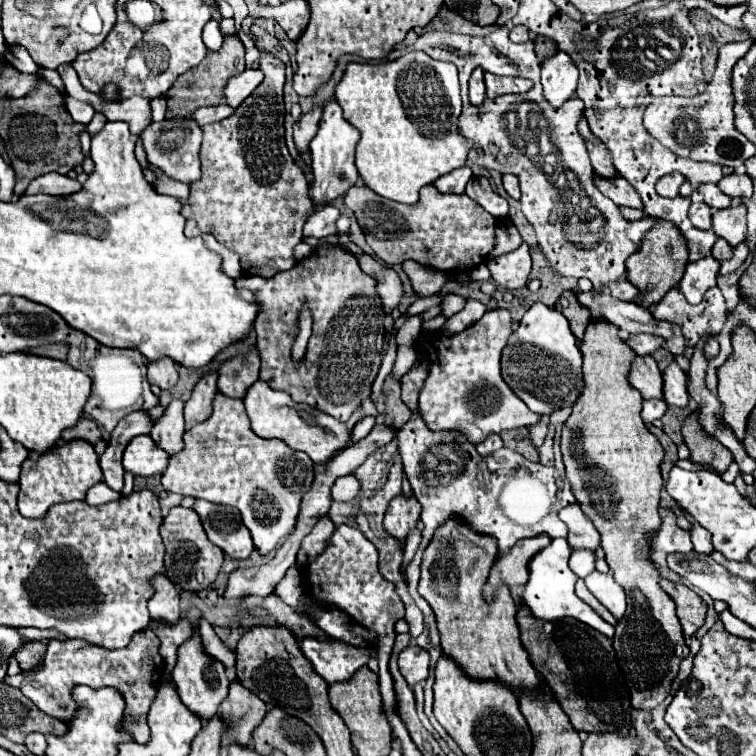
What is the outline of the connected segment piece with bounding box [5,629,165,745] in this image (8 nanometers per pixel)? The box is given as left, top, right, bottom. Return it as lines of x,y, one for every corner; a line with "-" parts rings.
139,631
133,635
131,643
123,649
103,649
91,645
83,639
67,639
67,641
49,641
47,653
39,667
31,671
21,671
19,675
5,677
5,681
13,687
19,687
23,695
27,695
41,711
53,715
61,721
71,719
75,713
75,701
71,699
71,687
75,685
89,685
89,687
115,687
123,691
127,711
125,711
125,727
131,731
133,739
141,745
149,741
149,725
147,725
147,711
155,699
159,681
163,677
165,663
159,655
159,639
153,631

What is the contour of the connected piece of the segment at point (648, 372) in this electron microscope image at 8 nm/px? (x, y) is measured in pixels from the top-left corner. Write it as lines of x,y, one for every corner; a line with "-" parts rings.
635,357
629,379
631,385
641,391
643,399
663,399
663,375
653,357

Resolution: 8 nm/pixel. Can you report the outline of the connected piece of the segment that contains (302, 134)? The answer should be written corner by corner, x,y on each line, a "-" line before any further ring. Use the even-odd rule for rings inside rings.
313,107
309,113
301,115
301,119
295,123
295,147
299,153
309,151
309,143
317,133
321,113
323,113
321,107

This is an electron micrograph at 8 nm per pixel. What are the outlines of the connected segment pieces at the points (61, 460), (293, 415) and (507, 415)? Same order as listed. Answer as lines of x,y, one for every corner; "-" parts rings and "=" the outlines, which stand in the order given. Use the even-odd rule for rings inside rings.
73,439
67,443
55,445
49,451
45,451
43,455
39,455
35,465
27,465
27,461
21,465
19,511
23,517
41,519
47,513
47,509
55,503
85,499
87,489
99,481
101,481
99,457
91,443
87,443
83,439
=
261,379
249,387
243,401
245,401
245,411
251,419
251,429
259,437
283,439
291,449
305,451
313,459
313,463
329,461
335,455
335,451
347,443
347,439
351,437
351,431
359,419
363,419
365,415
377,415
375,405
371,403
371,399
367,399
367,403
363,403
363,407
349,419
349,423
341,423
341,421
325,415
319,409
313,409
303,403
295,403
291,399
291,395
285,391
273,391
=
493,309
487,311
479,323
473,323
453,337
421,335
415,341
417,349
423,349
431,359
429,377
419,393
419,409
427,427
433,431
457,429
463,431
473,443
481,443
489,433
531,427
541,421
541,415
529,411
527,405
515,397
501,379
501,351
511,333
509,311

